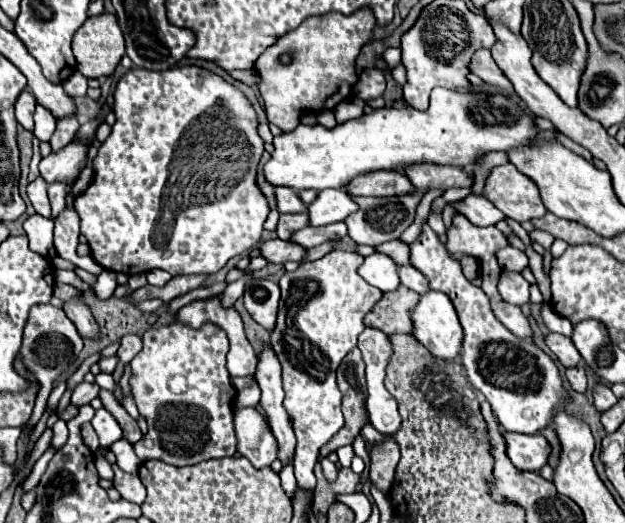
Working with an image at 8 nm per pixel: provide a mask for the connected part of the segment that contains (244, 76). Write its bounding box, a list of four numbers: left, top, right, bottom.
[231,69,261,86]

